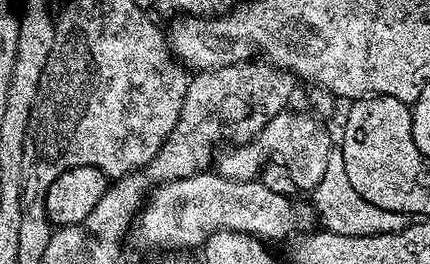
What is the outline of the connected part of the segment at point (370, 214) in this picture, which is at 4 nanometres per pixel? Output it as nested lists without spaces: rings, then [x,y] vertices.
[[[333,148],[330,152],[330,160],[326,163],[326,173],[322,175],[322,180],[318,180],[315,190],[311,191],[310,201],[316,211],[319,225],[332,234],[342,236],[389,234],[395,230],[406,229],[410,221],[409,215],[386,212],[386,208],[378,208],[362,200],[362,196],[354,192],[354,184],[350,184],[346,176],[346,164],[342,164],[342,152],[339,148]]]

